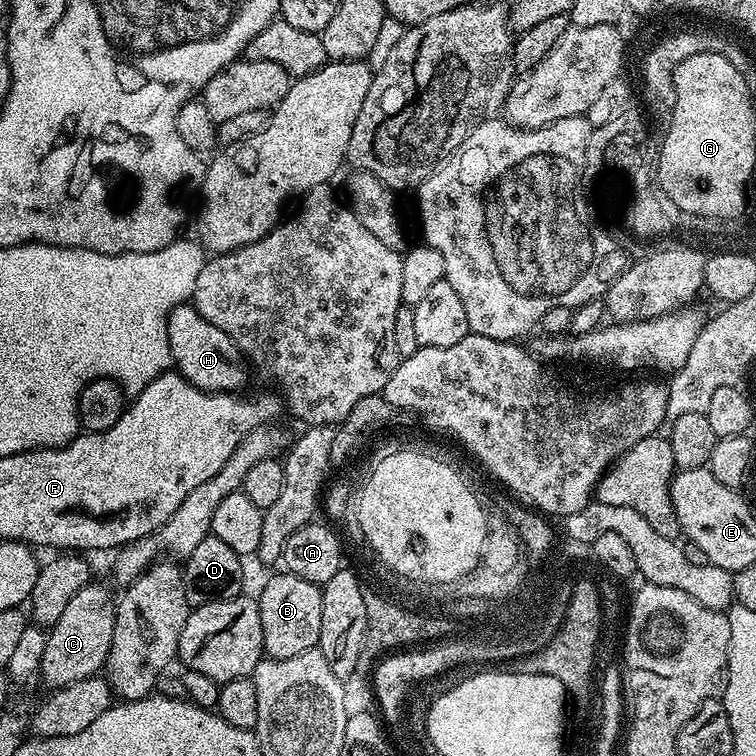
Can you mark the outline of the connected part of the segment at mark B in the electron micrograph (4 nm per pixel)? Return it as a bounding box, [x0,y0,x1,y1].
[258,570,323,660]

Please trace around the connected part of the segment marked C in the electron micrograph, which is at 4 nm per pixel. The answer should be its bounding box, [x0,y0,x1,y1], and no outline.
[38,583,116,690]

